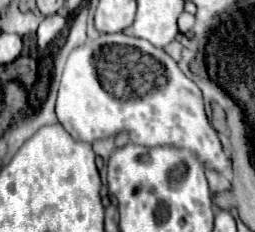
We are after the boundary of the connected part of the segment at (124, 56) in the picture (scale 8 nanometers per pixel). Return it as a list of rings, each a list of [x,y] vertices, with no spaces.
[[[125,33],[101,35],[95,41],[89,41],[77,47],[69,55],[63,77],[61,77],[61,85],[59,85],[55,113],[57,113],[59,123],[65,127],[65,131],[77,141],[93,143],[95,139],[103,139],[103,137],[117,135],[121,131],[129,131],[131,141],[137,145],[187,147],[193,153],[197,153],[201,163],[215,169],[217,173],[227,171],[231,165],[231,161],[221,149],[217,131],[207,121],[199,87],[181,73],[177,63],[163,49],[157,49],[147,41],[129,37]]]

